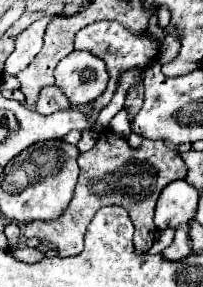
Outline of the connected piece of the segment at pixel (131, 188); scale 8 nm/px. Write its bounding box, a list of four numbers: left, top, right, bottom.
[22,129,186,257]

